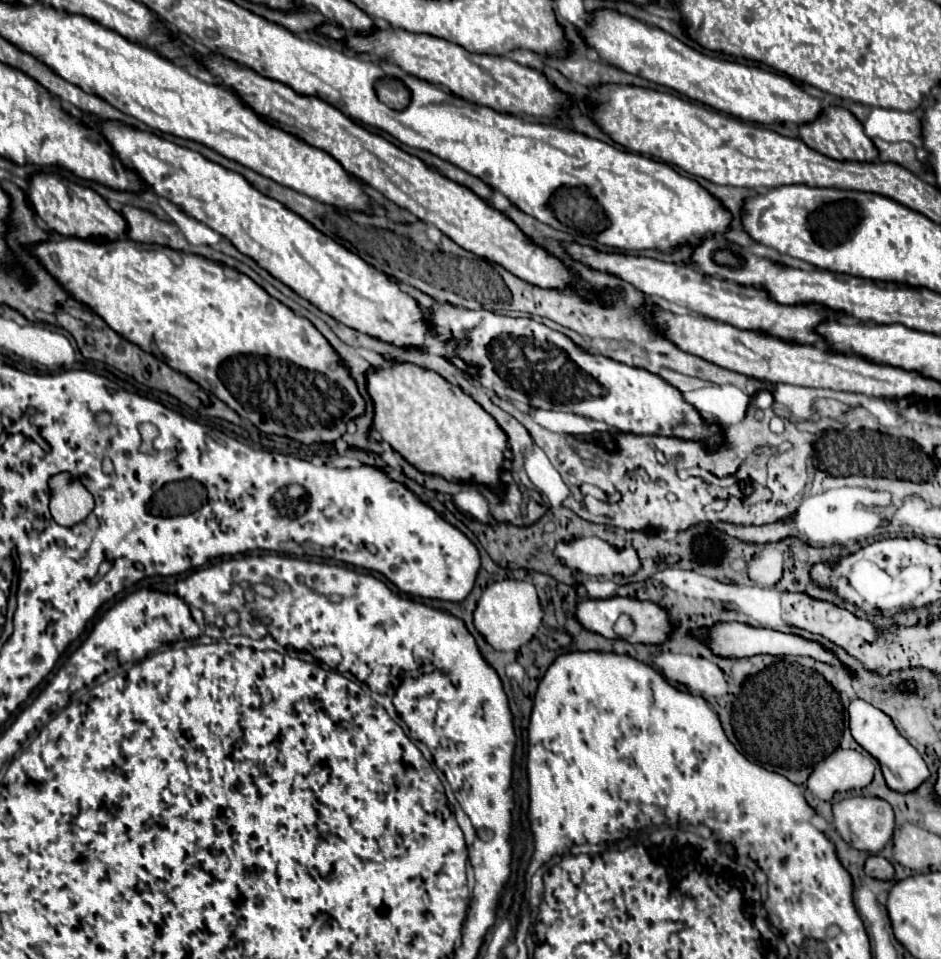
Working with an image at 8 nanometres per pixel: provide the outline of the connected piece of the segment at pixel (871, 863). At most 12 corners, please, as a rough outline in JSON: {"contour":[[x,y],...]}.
{"contour":[[869,856],[865,874],[891,880],[895,868],[883,856]]}

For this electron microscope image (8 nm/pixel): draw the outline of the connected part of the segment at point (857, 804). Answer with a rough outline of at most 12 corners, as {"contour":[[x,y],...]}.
{"contour":[[845,798],[833,806],[849,846],[879,854],[895,830],[881,798]]}

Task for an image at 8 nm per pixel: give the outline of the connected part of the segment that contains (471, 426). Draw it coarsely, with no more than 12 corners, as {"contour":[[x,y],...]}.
{"contour":[[433,370],[365,374],[373,428],[421,472],[499,490],[507,436]]}

